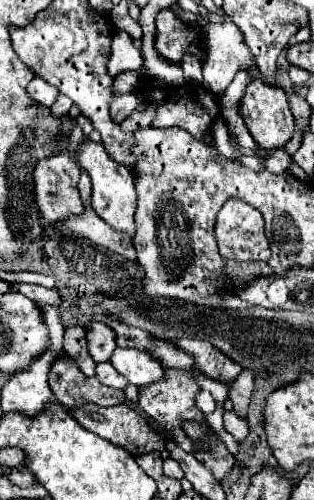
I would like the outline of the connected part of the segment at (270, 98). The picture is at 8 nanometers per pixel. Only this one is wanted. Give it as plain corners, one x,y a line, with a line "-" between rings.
253,77
243,93
243,99
239,103
239,115
243,119
243,123
247,125
249,133
253,135
253,139
257,141
257,145
261,149
267,149
267,151
273,151
273,149
279,149
283,147
291,135
293,135
293,115
291,115
291,109
289,109
289,103
287,103
287,95
281,87
277,85
269,85
265,83
263,79
257,79

